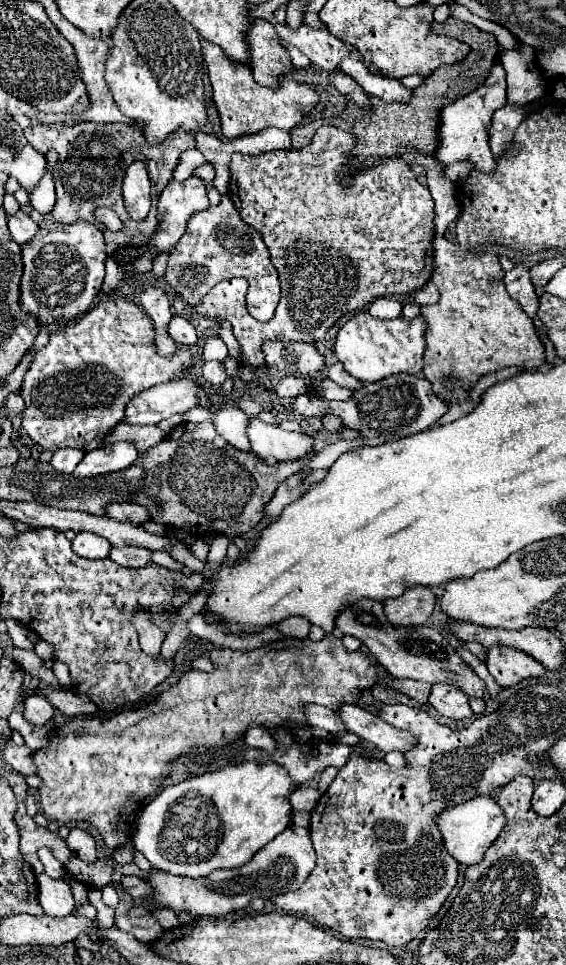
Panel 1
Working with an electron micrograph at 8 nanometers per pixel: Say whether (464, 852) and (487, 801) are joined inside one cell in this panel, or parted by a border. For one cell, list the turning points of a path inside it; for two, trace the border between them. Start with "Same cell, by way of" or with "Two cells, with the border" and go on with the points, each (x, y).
Same cell, by way of (473, 827)

